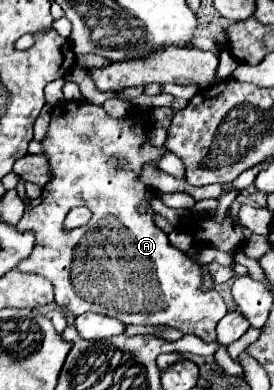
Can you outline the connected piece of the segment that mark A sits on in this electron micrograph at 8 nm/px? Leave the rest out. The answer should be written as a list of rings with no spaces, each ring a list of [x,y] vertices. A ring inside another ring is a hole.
[[[63,101],[63,103],[59,103],[57,107],[53,107],[53,111],[51,111],[51,123],[49,123],[47,135],[45,135],[45,139],[41,141],[41,145],[43,145],[43,149],[45,149],[43,153],[45,153],[45,157],[47,157],[47,161],[49,161],[51,179],[49,179],[49,183],[43,187],[41,203],[39,203],[37,207],[33,207],[31,211],[27,211],[27,213],[21,217],[21,221],[17,223],[17,227],[19,227],[21,231],[35,231],[37,243],[35,243],[35,249],[33,249],[31,257],[25,259],[25,261],[21,261],[21,263],[17,265],[17,269],[23,271],[23,273],[41,275],[41,277],[45,277],[47,281],[51,281],[53,291],[55,291],[55,305],[59,305],[61,309],[65,309],[65,311],[69,311],[69,313],[73,313],[73,315],[79,315],[79,313],[85,313],[85,311],[93,311],[93,313],[101,313],[101,315],[107,313],[107,317],[115,317],[115,319],[123,321],[125,325],[127,325],[127,323],[131,323],[131,325],[165,325],[165,327],[175,327],[175,329],[179,329],[179,331],[183,331],[183,333],[199,335],[199,337],[205,339],[205,341],[215,341],[215,325],[217,325],[219,319],[227,313],[227,305],[225,305],[223,297],[221,297],[215,289],[205,291],[205,293],[199,289],[199,285],[201,285],[201,271],[199,271],[199,265],[195,265],[183,251],[175,249],[175,247],[169,243],[167,233],[155,225],[155,219],[153,219],[153,217],[155,217],[155,211],[151,209],[151,201],[153,201],[159,193],[157,193],[155,187],[151,187],[151,185],[147,185],[147,183],[141,181],[141,167],[143,167],[145,163],[151,163],[153,167],[157,167],[157,161],[159,161],[165,153],[169,153],[165,147],[155,147],[155,145],[151,145],[149,131],[151,131],[151,115],[145,113],[145,111],[133,111],[133,113],[129,113],[129,115],[123,117],[123,119],[113,119],[111,115],[105,113],[103,107],[91,105],[91,103],[85,103],[85,101]],[[111,159],[123,159],[123,161],[125,161],[125,167],[113,165]],[[73,207],[87,207],[87,209],[91,209],[93,217],[91,217],[91,221],[89,221],[87,225],[67,231],[67,229],[63,227],[63,221],[65,221],[67,211],[73,209]]]

